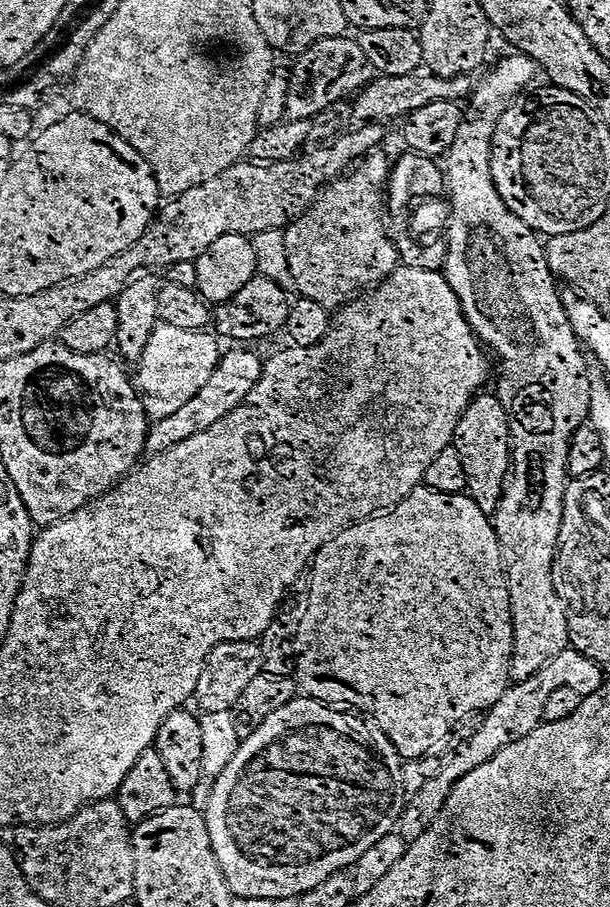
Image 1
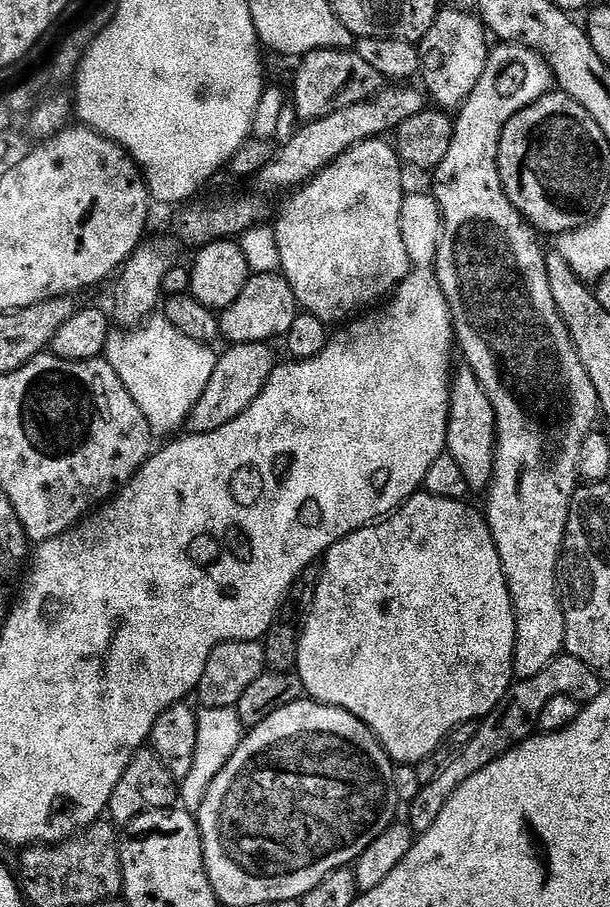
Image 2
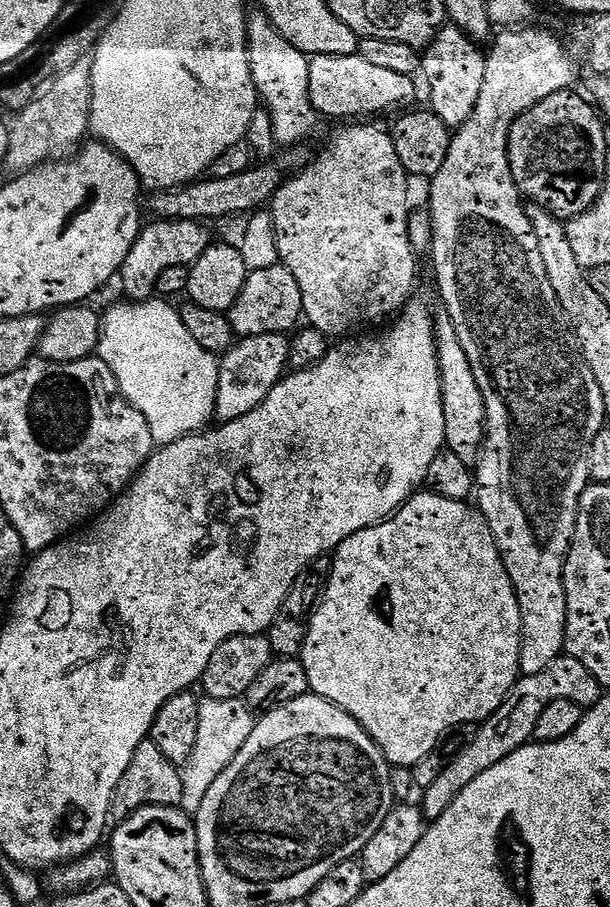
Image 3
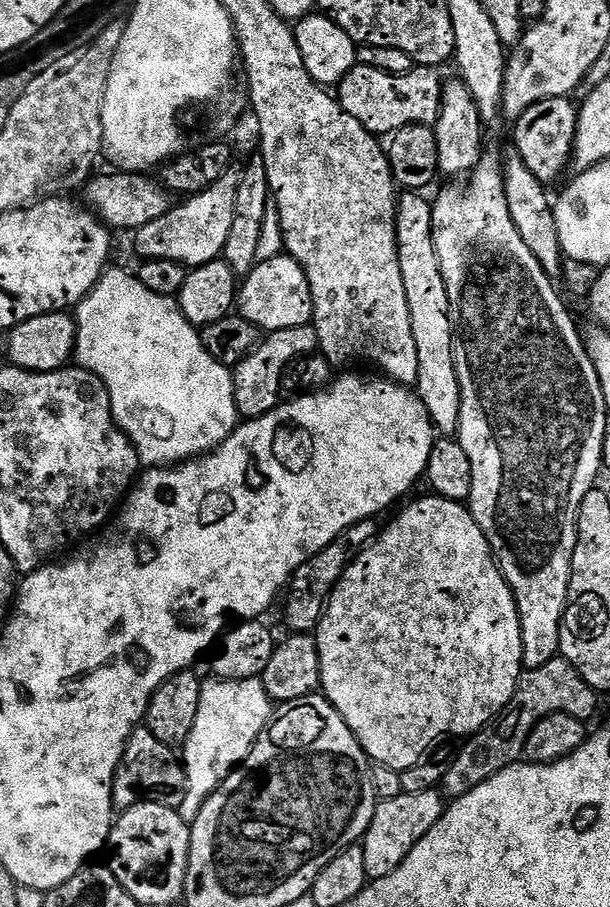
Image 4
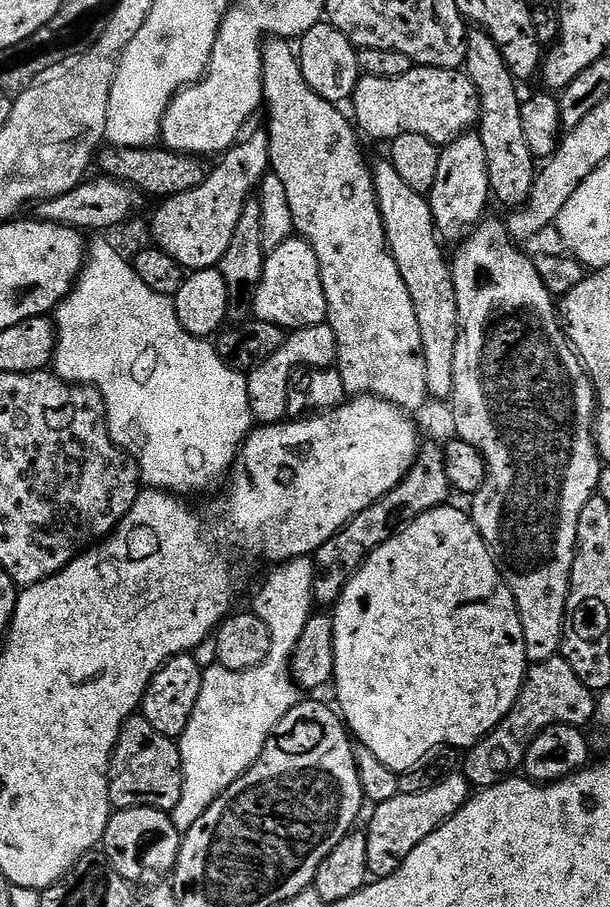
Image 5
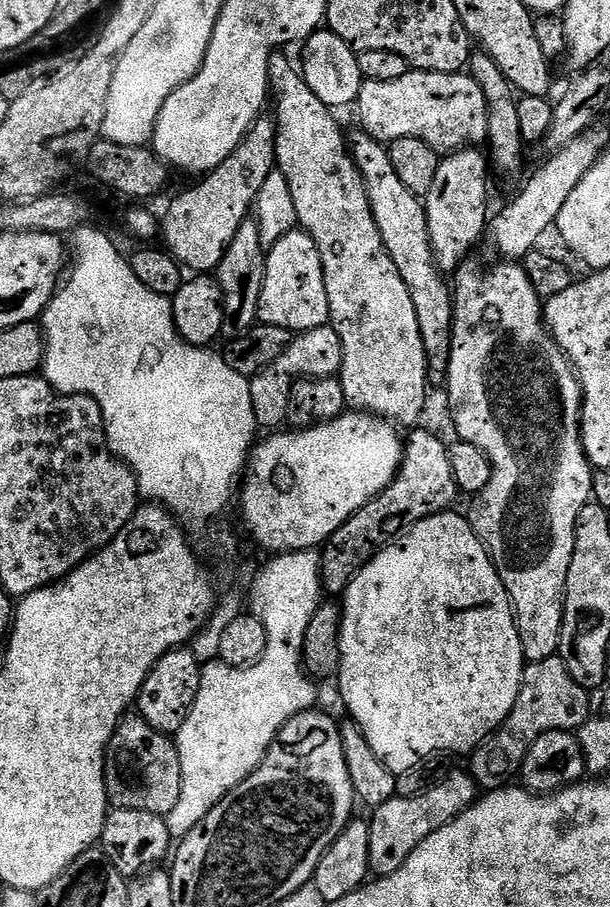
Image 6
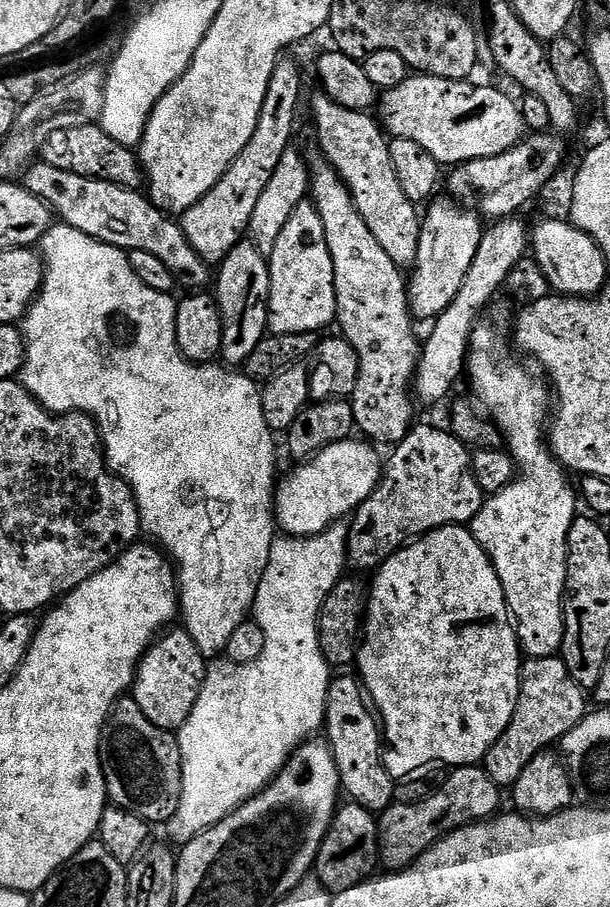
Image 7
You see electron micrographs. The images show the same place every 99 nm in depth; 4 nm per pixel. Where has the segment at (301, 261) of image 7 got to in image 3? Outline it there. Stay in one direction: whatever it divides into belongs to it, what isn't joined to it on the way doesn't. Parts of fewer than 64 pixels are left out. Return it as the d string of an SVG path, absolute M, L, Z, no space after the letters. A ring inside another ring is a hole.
M286 266L249 272L238 302L234 302L231 312L227 313L229 322L240 338L261 336L264 332L291 333L301 323L299 320L302 320L303 316L302 290L294 274Z

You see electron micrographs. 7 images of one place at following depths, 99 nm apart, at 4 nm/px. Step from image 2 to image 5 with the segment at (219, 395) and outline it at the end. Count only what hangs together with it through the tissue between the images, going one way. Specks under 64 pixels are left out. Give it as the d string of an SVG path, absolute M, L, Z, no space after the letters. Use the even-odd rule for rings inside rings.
M325 322L318 326L297 328L275 348L260 365L247 373L248 398L253 417L261 425L279 424L288 416L290 385L297 369L331 368L336 363L336 339L332 327Z

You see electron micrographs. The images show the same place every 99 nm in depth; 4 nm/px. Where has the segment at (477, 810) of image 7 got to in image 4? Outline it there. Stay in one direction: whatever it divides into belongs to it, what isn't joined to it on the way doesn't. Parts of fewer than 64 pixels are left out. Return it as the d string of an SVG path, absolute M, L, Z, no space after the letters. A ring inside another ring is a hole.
M433 790L422 794L403 792L398 798L380 800L374 810L374 818L366 830L362 841L364 857L366 858L366 874L369 881L386 878L406 862L406 854L418 846L418 842L438 822L444 812L445 801L440 801L439 791Z

